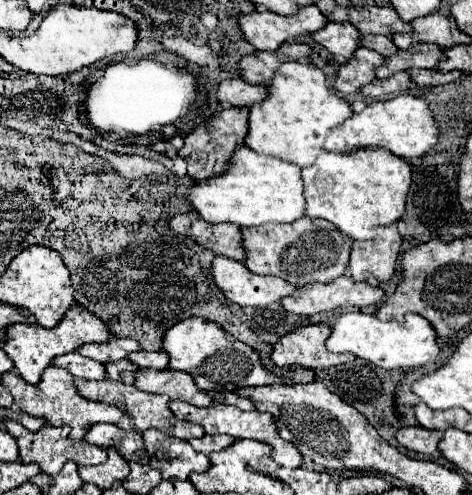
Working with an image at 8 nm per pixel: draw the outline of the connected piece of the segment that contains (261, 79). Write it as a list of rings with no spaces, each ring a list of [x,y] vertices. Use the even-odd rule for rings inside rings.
[[[262,51],[262,53],[256,53],[256,55],[244,57],[238,63],[238,71],[240,71],[244,81],[264,85],[264,83],[268,83],[272,79],[276,65],[278,65],[278,61],[272,59],[272,53]]]

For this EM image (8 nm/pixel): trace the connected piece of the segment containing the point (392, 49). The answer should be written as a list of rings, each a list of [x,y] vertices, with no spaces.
[[[362,35],[362,37],[358,39],[358,43],[360,43],[360,47],[378,51],[378,53],[384,55],[384,57],[390,57],[390,55],[394,55],[394,53],[398,51],[396,45],[392,43],[392,39],[386,37],[386,35]]]

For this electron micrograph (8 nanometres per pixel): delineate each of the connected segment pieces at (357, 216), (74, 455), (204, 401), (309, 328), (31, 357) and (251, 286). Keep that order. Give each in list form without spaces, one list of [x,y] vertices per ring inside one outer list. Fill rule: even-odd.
[[[358,149],[352,153],[320,151],[316,161],[302,169],[306,215],[334,223],[344,235],[354,241],[374,237],[374,229],[400,221],[404,203],[412,185],[412,167],[388,153],[388,149]]]
[[[6,419],[6,431],[16,439],[18,449],[20,449],[20,461],[22,463],[38,463],[42,473],[48,475],[56,475],[60,473],[60,467],[64,467],[66,461],[74,461],[76,465],[100,465],[106,459],[106,451],[102,447],[90,445],[86,441],[72,441],[68,437],[70,429],[68,427],[52,427],[52,425],[44,425],[40,431],[32,433],[26,427],[22,427],[20,423]]]
[[[140,369],[136,371],[134,385],[140,391],[146,393],[160,393],[168,395],[170,399],[180,399],[196,407],[210,407],[214,401],[196,387],[192,375],[184,375],[182,371],[152,371],[152,369]]]
[[[306,325],[298,327],[292,333],[280,337],[274,343],[270,359],[278,367],[286,365],[300,365],[312,369],[324,369],[332,365],[342,365],[346,361],[354,361],[356,357],[350,353],[330,353],[326,351],[324,343],[331,335],[328,325]]]
[[[76,303],[68,309],[68,313],[64,315],[64,319],[60,319],[60,323],[52,329],[46,329],[42,325],[26,325],[26,323],[14,323],[12,327],[8,327],[6,331],[6,341],[2,345],[2,349],[6,351],[6,355],[12,359],[14,363],[14,371],[26,381],[26,383],[38,383],[40,375],[44,371],[44,367],[52,365],[52,359],[56,355],[64,355],[70,351],[76,351],[80,345],[84,343],[102,343],[110,339],[110,331],[108,327],[90,311],[78,307]]]
[[[216,257],[210,269],[216,287],[220,287],[228,301],[242,307],[248,305],[246,313],[256,313],[253,307],[266,307],[294,291],[284,279],[254,275],[240,261],[228,257]]]

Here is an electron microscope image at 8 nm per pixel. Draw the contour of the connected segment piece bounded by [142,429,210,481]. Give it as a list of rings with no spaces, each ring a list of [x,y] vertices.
[[[156,429],[144,431],[144,449],[150,457],[150,467],[158,469],[162,477],[168,479],[188,479],[192,471],[208,471],[210,459],[204,453],[192,451],[192,445],[188,441],[172,439],[168,435],[156,437]]]

